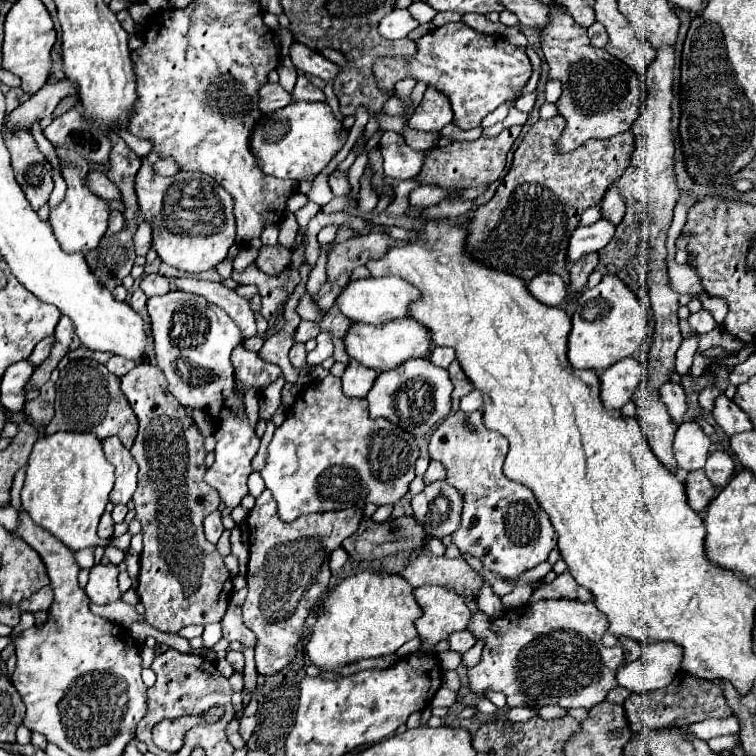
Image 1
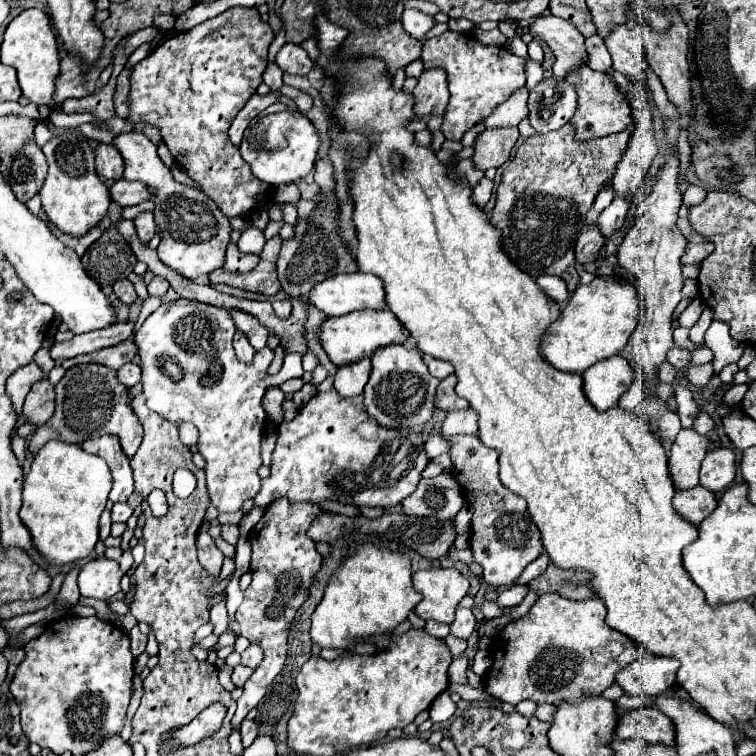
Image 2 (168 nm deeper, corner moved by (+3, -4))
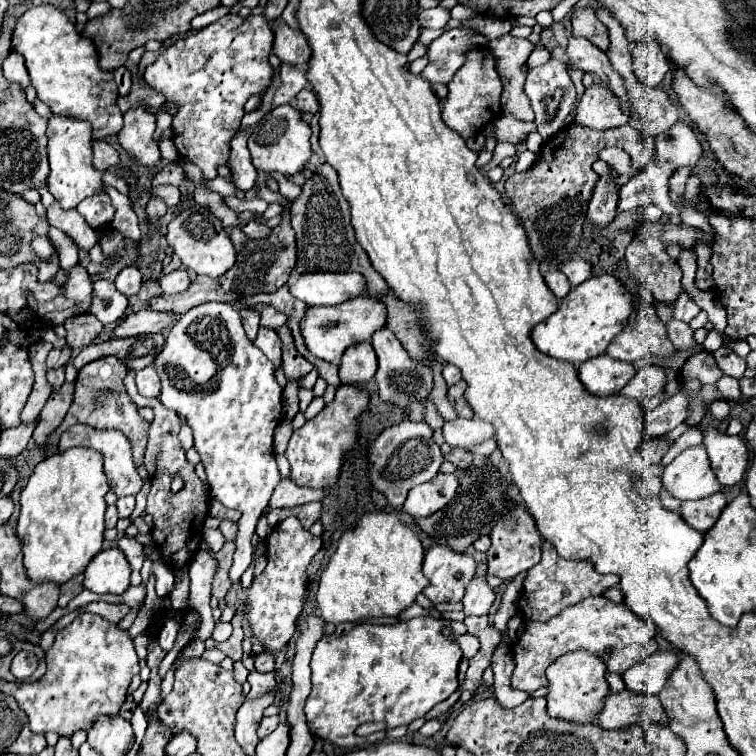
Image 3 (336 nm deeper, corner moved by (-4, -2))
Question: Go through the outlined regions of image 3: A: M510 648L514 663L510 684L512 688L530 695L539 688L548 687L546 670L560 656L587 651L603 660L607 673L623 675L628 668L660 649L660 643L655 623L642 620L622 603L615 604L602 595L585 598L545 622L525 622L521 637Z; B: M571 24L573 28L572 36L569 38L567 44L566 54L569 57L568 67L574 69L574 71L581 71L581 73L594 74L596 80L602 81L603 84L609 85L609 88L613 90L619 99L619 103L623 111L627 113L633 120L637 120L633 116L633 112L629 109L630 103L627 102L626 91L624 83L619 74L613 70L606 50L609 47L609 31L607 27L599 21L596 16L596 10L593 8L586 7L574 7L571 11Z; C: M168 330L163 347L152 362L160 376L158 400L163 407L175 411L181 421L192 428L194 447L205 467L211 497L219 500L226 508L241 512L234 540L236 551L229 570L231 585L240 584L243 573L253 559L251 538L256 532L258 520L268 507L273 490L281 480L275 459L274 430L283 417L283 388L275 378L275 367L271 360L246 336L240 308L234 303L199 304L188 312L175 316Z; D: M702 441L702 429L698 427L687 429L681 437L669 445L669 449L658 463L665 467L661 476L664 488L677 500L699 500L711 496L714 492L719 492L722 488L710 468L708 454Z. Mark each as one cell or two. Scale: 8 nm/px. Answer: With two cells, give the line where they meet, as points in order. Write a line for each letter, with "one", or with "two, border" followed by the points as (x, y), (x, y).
A: one
B: two, border (573, 35), (585, 36), (605, 51)
C: one
D: two, border (701, 443), (690, 445), (683, 449), (666, 467)

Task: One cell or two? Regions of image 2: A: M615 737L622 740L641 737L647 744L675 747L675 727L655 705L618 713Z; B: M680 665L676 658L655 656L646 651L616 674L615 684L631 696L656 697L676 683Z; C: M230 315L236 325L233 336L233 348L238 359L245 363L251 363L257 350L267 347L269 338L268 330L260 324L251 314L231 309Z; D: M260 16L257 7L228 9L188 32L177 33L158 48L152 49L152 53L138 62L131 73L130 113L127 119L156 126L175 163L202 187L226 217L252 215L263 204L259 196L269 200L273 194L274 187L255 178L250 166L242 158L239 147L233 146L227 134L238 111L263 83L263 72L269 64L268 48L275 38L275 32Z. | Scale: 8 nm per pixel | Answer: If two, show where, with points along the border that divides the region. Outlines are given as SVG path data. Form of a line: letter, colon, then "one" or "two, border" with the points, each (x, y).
A: one
B: one
C: two, border (236, 329), (239, 329), (246, 336), (249, 343), (256, 350)
D: one

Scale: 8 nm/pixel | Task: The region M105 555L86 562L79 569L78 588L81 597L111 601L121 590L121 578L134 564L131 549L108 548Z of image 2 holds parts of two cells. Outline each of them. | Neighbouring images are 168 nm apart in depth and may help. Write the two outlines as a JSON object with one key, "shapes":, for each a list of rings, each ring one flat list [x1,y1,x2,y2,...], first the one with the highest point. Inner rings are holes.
{"shapes":[[[106,547,105,551,106,551,105,552,106,558,111,559,111,560,116,560,116,562,118,562,119,568,120,568,120,570,122,570,122,572,126,573,126,572,128,572,128,570,130,570,133,567,132,565,134,564,134,559,133,559,131,549]],[[105,555,86,562,79,569,77,579,81,597,111,601,121,590,124,573,116,560,108,559]]]}

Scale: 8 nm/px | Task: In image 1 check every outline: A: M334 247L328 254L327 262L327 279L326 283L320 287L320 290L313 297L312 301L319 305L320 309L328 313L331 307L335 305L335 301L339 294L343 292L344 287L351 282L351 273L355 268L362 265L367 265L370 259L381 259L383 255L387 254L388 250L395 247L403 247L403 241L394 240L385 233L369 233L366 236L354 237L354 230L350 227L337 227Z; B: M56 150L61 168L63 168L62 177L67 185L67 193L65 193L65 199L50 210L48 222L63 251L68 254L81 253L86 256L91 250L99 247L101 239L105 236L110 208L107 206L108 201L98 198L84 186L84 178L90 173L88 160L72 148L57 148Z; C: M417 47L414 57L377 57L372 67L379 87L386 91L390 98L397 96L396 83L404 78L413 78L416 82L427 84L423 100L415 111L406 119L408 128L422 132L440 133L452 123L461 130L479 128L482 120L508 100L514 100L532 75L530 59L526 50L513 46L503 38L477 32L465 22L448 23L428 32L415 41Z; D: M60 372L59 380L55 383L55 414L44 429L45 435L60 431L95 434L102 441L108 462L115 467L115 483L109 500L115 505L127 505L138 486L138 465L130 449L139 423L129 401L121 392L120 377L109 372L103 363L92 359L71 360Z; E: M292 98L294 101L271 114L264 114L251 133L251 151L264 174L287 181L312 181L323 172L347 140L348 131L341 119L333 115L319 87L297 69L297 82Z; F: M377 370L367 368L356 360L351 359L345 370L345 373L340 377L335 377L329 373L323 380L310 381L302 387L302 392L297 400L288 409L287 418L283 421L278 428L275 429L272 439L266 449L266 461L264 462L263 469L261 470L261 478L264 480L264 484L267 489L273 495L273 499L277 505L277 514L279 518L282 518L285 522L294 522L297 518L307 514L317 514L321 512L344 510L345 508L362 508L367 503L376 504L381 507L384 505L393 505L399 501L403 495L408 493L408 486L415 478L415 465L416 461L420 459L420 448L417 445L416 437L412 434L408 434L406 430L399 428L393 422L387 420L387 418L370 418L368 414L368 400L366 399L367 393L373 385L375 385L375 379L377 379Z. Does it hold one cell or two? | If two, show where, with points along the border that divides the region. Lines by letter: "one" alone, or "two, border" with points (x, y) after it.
A: one
B: one
C: two, border (428, 87), (440, 91), (446, 97), (453, 114), (452, 122)
D: two, border (101, 440), (104, 437), (116, 435), (129, 449)
E: two, border (294, 101), (309, 101), (323, 101)
F: two, border (340, 377), (341, 390), (346, 395), (365, 398)

